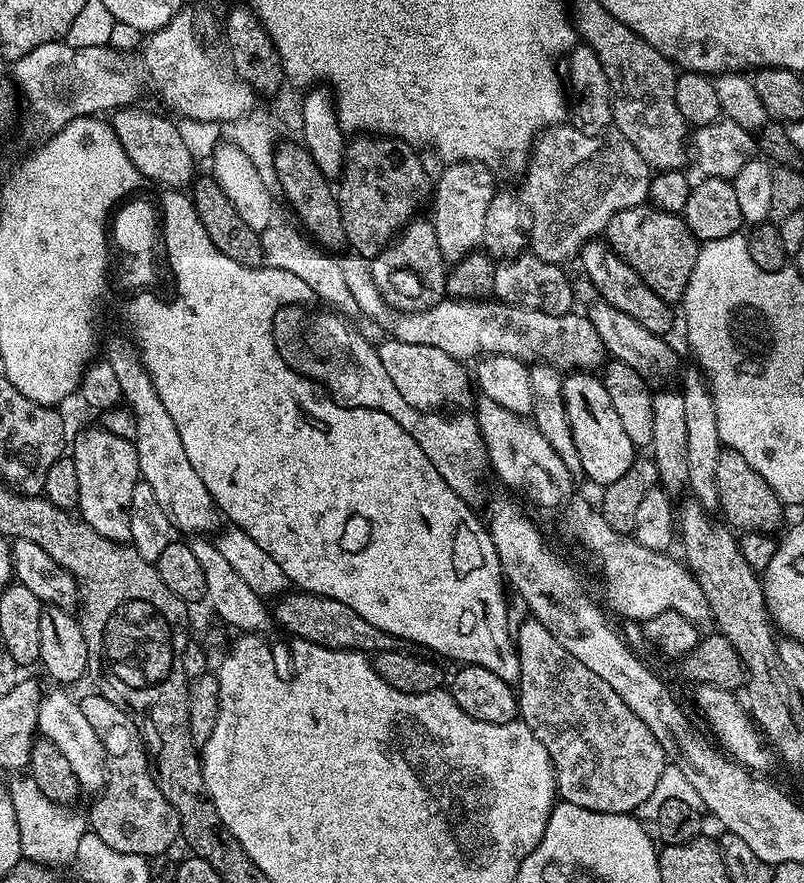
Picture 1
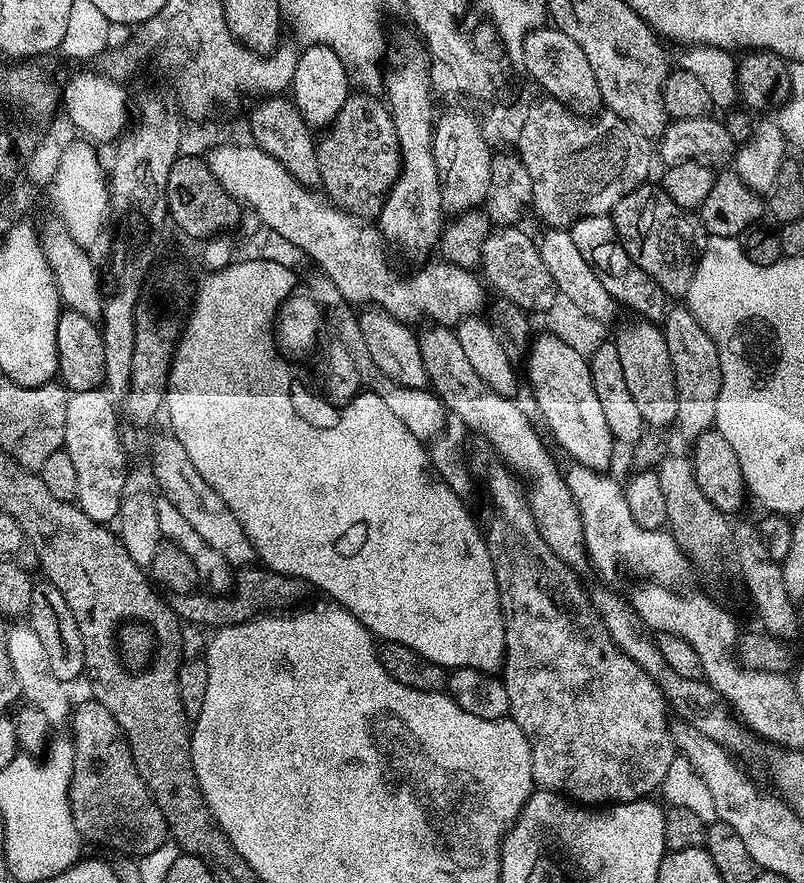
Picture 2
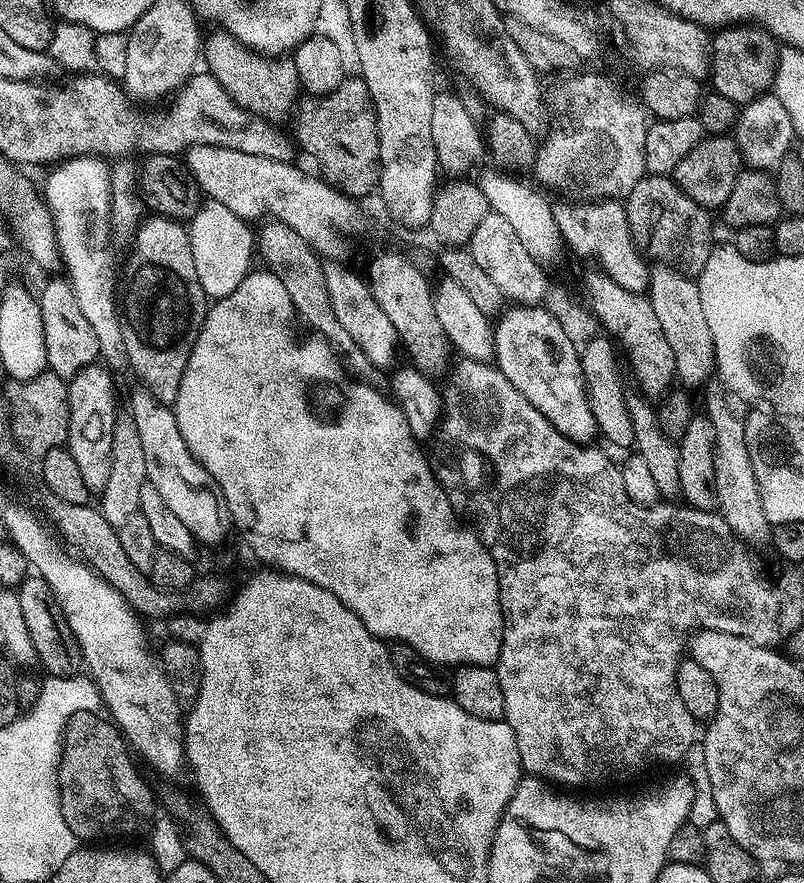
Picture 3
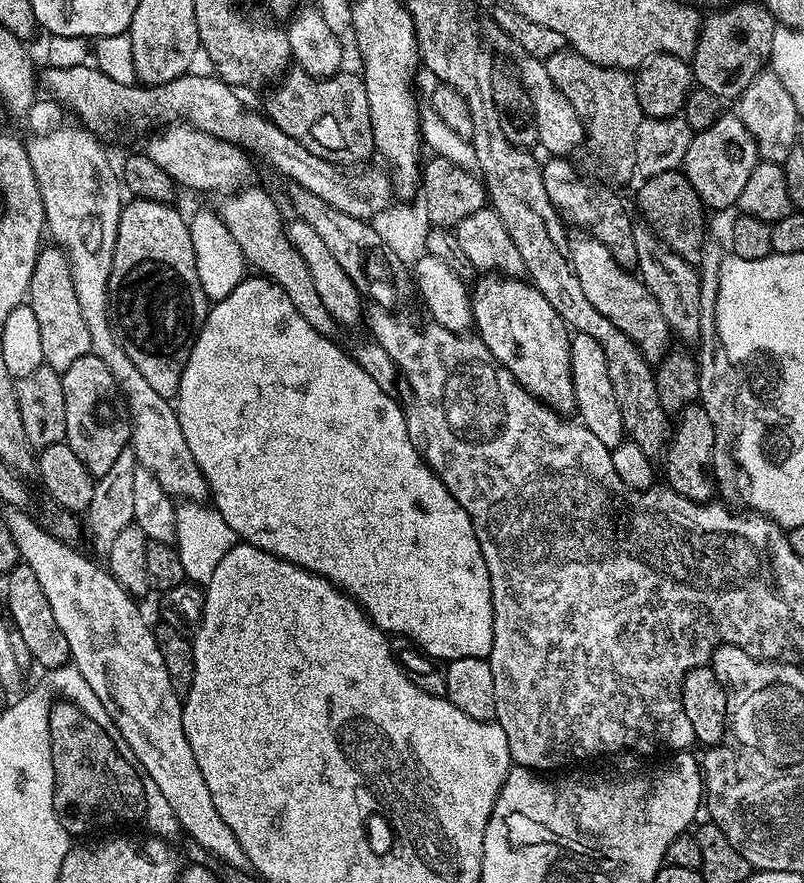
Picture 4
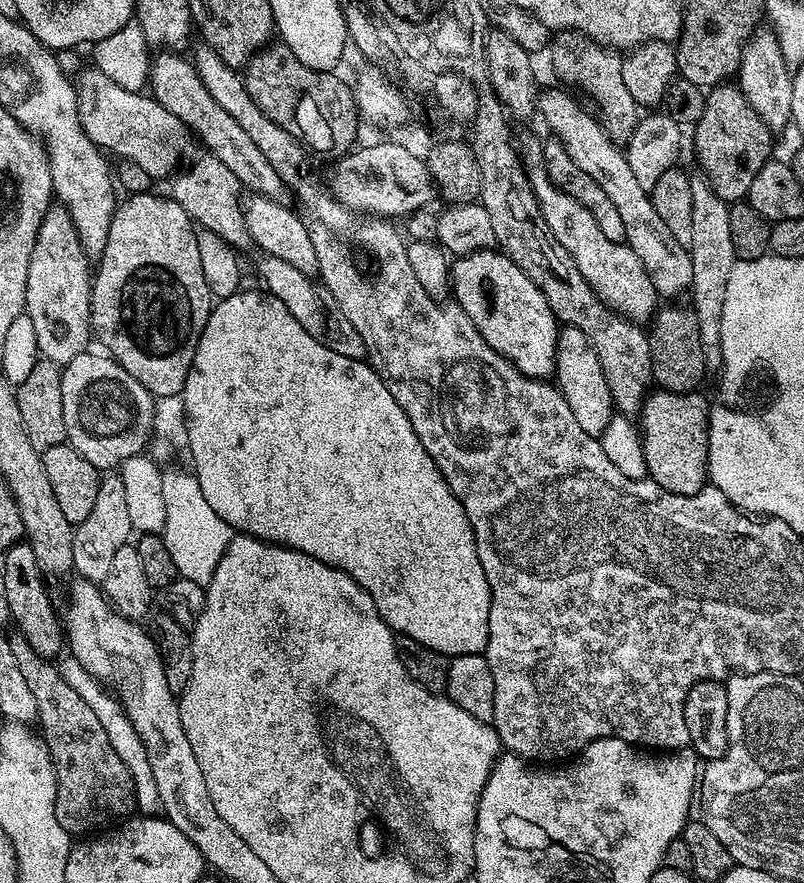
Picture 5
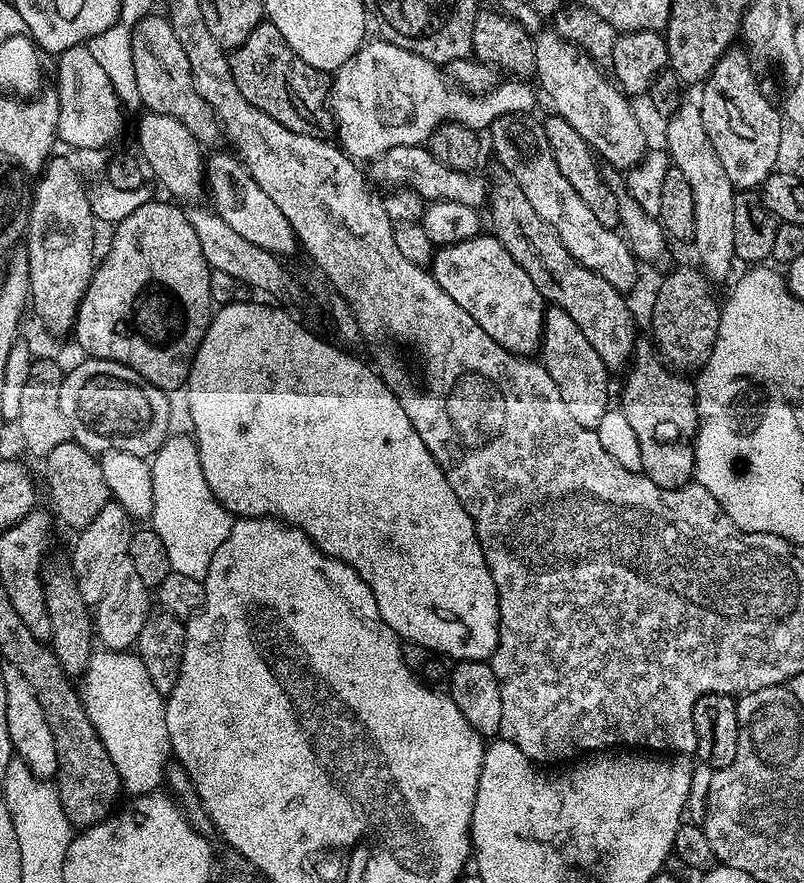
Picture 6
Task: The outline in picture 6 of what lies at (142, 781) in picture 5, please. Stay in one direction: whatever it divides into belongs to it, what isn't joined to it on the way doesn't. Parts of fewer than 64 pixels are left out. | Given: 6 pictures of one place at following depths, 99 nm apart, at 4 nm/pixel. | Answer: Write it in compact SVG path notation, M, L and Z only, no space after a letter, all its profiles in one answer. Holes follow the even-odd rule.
M111 650L93 651L88 659L88 666L82 673L82 699L84 709L88 711L90 722L94 730L102 738L114 766L118 770L120 787L129 797L145 796L148 792L157 791L161 787L166 776L166 765L170 760L170 745L168 743L168 731L164 721L165 697L154 690L150 682L150 674L146 674L146 666L140 661L139 655L131 651L114 652Z

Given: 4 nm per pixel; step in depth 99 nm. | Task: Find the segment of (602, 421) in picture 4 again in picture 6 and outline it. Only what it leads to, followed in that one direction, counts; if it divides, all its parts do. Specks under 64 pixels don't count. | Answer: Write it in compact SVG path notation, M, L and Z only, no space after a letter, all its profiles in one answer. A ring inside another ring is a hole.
M552 306L545 311L544 338L540 341L539 355L550 378L554 378L554 386L558 386L558 394L562 394L562 402L566 402L566 407L569 408L571 416L578 421L578 426L594 430L598 422L602 422L602 414L606 414L610 407L610 373L602 358L598 358L594 346L590 346L590 341L575 324L574 318L566 314L566 310Z

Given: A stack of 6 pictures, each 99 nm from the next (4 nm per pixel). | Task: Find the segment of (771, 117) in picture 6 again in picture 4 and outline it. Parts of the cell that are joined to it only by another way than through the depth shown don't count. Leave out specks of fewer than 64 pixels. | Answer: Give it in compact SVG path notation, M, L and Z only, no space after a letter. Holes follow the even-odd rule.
M721 114L708 129L693 135L684 155L682 171L690 186L694 186L705 209L735 209L739 205L742 189L759 160L754 138L740 121L740 117L735 114Z

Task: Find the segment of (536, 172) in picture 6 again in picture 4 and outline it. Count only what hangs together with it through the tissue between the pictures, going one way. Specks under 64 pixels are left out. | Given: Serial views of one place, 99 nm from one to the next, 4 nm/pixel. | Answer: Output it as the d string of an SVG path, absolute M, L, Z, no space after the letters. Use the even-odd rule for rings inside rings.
M572 230L567 233L566 239L572 251L574 274L578 274L578 282L586 299L598 310L598 314L606 314L638 350L642 350L642 358L653 366L660 363L660 359L670 351L670 329L666 318L662 318L662 310L658 302L654 302L654 294L650 294L648 287L641 282L639 275L633 274L624 268L610 254L610 250L598 242L589 232Z

